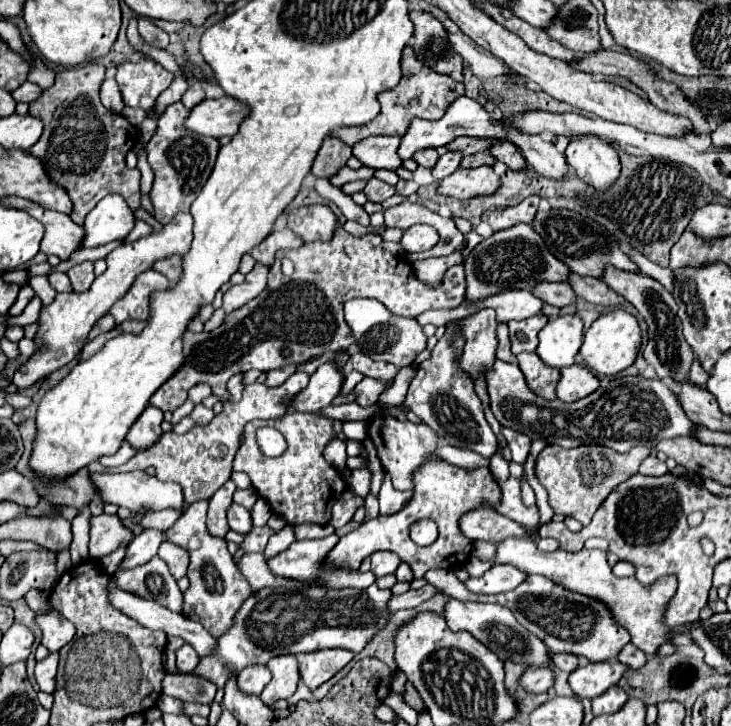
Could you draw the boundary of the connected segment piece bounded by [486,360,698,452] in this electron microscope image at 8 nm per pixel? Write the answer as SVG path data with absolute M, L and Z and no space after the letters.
M494 362L492 372L488 372L488 392L490 392L490 406L492 412L496 416L496 420L506 426L512 428L520 434L530 436L532 440L540 438L546 444L560 444L562 448L576 448L582 444L600 444L600 446L608 446L616 452L628 452L634 446L648 446L654 448L662 438L674 438L674 436L694 436L694 430L698 424L694 424L686 412L680 406L680 400L676 398L676 394L670 390L668 382L664 380L646 380L642 376L620 376L616 380L610 380L606 386L598 388L596 392L592 392L590 396L572 402L572 410L570 404L556 400L544 400L536 394L532 394L532 390L528 388L528 384L524 382L524 374L518 368L518 364L508 364L508 362Z

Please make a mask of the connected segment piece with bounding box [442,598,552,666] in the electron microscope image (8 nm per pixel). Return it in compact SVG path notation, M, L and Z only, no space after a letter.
M450 598L444 606L442 616L452 632L470 632L494 654L498 654L500 660L512 660L528 666L552 666L544 642L534 634L530 634L524 626L520 626L514 614L500 604L476 604L476 602L460 602L456 598Z

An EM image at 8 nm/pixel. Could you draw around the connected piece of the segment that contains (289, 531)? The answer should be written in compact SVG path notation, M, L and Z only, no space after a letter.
M290 524L284 526L280 532L276 532L276 534L268 540L268 546L266 546L266 550L264 550L264 558L272 558L272 556L280 554L280 552L286 550L294 540L296 540L294 528L292 528Z

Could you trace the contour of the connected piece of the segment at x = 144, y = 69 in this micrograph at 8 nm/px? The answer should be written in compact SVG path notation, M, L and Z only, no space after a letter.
M150 58L124 62L116 70L116 82L122 90L124 104L142 110L150 110L154 106L156 98L172 84L172 78L172 72Z

